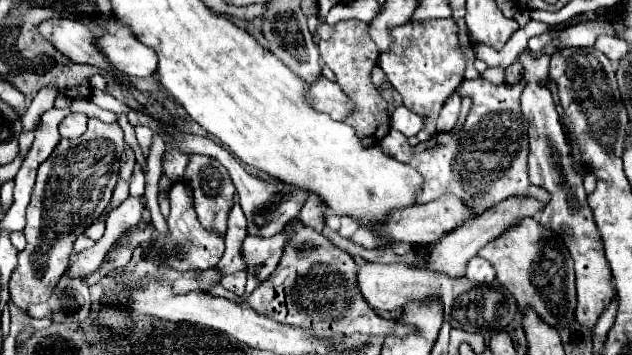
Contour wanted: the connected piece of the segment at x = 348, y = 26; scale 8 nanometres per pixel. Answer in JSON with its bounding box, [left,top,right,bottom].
[317,19,391,143]

